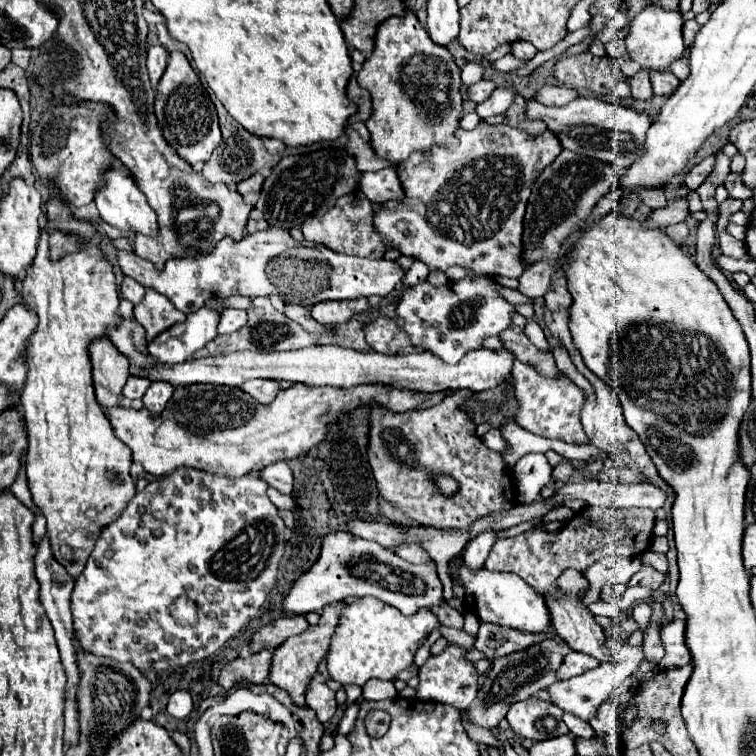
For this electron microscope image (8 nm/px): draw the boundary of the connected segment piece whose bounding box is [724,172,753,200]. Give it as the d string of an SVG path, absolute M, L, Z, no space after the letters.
M731 172L731 174L727 176L724 186L727 188L727 192L729 192L729 196L731 196L731 198L747 200L747 198L751 198L751 196L753 196L753 192L751 192L749 188L745 188L745 186L743 186L743 182L741 182L741 174L733 174L733 172Z

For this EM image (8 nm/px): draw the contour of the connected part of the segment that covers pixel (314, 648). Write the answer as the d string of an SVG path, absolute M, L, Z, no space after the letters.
M339 600L337 604L327 604L321 610L321 620L319 620L317 626L309 626L303 634L287 638L277 648L277 652L273 654L273 666L271 666L271 674L269 674L267 682L275 684L275 686L279 686L283 690L287 690L291 694L291 698L293 698L295 704L301 704L301 706L305 704L305 686L309 686L309 680L313 680L319 662L329 652L329 644L331 644L331 638L333 638L333 632L337 628L337 624L339 624L343 608L347 608L345 600Z

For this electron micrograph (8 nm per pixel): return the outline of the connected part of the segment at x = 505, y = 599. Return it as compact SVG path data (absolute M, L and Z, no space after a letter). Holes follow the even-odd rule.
M457 556L453 558L453 562L449 562L449 566L455 568L453 580L465 588L465 602L471 604L467 608L473 610L481 620L511 626L523 632L545 632L547 624L551 622L545 600L541 594L533 592L533 588L529 588L529 584L525 584L521 576L517 576L515 572L489 572L485 566L471 570L465 560ZM455 560L459 560L457 568L453 566Z

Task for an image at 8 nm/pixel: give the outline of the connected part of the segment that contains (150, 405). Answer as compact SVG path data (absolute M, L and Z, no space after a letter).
M153 382L149 386L149 390L145 392L143 396L143 402L145 402L145 408L149 412L153 412L153 416L161 414L165 410L165 404L167 400L173 396L173 386L171 384L165 384L165 382Z

